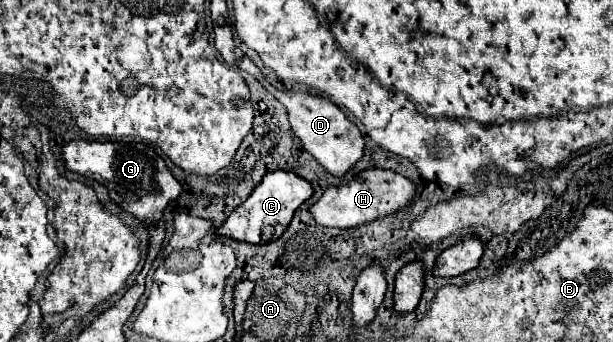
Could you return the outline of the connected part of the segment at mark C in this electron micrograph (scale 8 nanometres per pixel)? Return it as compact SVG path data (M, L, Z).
M272 171L266 173L264 179L254 187L254 191L250 193L250 197L240 203L222 223L222 227L216 229L216 235L224 235L236 241L246 241L246 243L254 243L254 245L262 245L268 241L278 239L286 227L292 221L294 211L312 195L312 185L298 177L292 171Z

